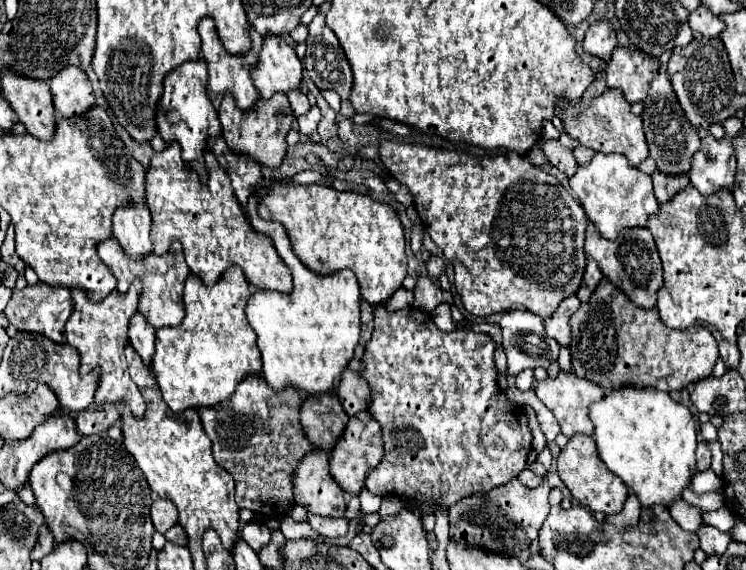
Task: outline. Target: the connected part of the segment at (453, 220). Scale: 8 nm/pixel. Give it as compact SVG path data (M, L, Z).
M382 141L380 161L396 181L410 189L422 225L442 255L454 265L454 285L468 313L488 317L524 307L530 313L548 317L562 297L574 295L580 287L586 267L586 213L562 183L530 163L528 155L508 151L504 159L472 159L468 153L420 143Z

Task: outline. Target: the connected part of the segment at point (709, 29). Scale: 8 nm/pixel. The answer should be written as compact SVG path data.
M700 5L696 11L688 15L688 23L694 33L704 35L704 37L718 37L724 29L724 21L714 15L706 5Z

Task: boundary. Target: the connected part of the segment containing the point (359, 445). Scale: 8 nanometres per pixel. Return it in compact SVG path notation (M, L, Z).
M360 411L354 417L350 417L350 421L346 425L346 431L334 443L334 447L330 449L330 473L344 491L348 491L352 495L358 495L360 489L364 487L366 473L370 469L374 469L374 465L380 463L382 453L384 453L382 431L380 431L378 421L374 421L368 411Z

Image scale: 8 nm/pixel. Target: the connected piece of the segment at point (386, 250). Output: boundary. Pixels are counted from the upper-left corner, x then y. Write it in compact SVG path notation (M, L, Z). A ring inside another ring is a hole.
M292 179L262 181L252 187L258 195L258 215L284 225L294 253L318 275L338 269L352 269L360 283L360 293L370 305L378 305L402 287L406 277L404 231L390 205L374 201L370 195L336 191L326 185L300 185Z

